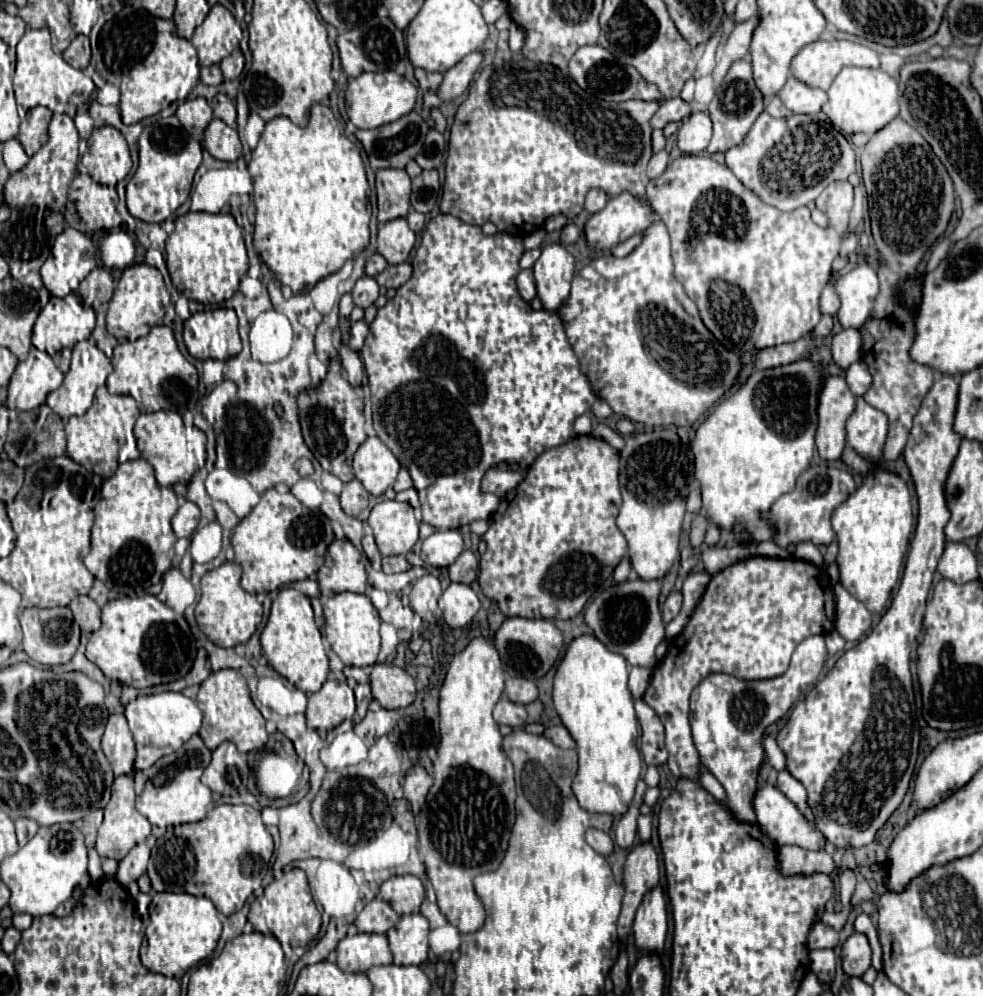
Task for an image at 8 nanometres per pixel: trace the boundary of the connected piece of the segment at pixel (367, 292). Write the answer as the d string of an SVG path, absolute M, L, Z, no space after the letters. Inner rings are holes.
M368 275L360 277L356 281L354 289L352 289L352 297L354 297L354 305L358 305L362 309L370 307L378 299L378 283L376 283L376 279L372 279Z

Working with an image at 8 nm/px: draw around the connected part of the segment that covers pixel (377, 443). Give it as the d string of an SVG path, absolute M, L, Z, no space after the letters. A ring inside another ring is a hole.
M368 437L352 457L352 471L364 489L378 497L396 481L400 463L378 437Z

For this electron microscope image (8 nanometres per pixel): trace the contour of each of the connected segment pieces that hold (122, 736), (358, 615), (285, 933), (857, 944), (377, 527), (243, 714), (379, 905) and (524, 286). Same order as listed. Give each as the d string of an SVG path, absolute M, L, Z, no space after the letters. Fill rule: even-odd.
M114 713L108 717L106 731L102 737L102 751L108 763L114 769L114 775L130 775L134 771L136 749L132 741L132 733L128 721L122 713Z
M336 593L324 601L326 619L326 639L344 665L366 667L378 661L380 651L380 615L372 601L362 593Z
M290 869L280 879L274 879L268 887L264 888L263 895L250 905L248 921L252 923L253 931L272 935L282 945L288 943L290 947L306 947L320 931L320 913L310 895L310 887L308 891L306 887L308 887L308 879L302 869ZM284 887L296 887L296 889L286 891Z
M854 933L842 945L842 969L846 975L862 977L862 973L870 967L872 949L868 937L862 933Z
M380 501L372 507L368 525L376 537L380 553L406 555L418 541L418 521L414 509L400 501Z
M220 669L216 673L210 673L208 679L200 685L196 701L204 713L200 737L210 751L214 751L222 741L232 741L242 753L260 751L268 741L268 733L264 729L266 719L254 707L248 683L236 669Z
M376 897L358 913L354 925L360 933L386 933L398 923L398 919L400 917L386 901Z
M530 269L520 271L516 283L518 283L518 291L520 291L522 299L530 303L530 301L536 297L536 285L534 285L534 275L532 275L532 271L530 271Z

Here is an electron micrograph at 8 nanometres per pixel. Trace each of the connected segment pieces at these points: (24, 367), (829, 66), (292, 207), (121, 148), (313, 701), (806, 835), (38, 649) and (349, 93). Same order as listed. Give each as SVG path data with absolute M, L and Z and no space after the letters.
M36 347L30 349L28 357L18 363L10 385L6 407L18 411L30 411L44 405L46 395L62 385L62 371L54 365L52 357Z
M822 39L822 41L814 41L812 45L806 45L804 49L800 49L800 53L796 53L796 57L792 59L790 67L792 67L792 75L798 81L804 81L808 87L826 91L842 67L874 67L876 69L880 67L880 61L878 61L876 51L860 43L840 41L840 39Z
M314 105L308 127L298 127L286 117L268 121L258 147L252 151L248 171L254 181L254 249L274 273L276 281L288 285L292 293L306 293L320 279L340 271L348 259L368 247L370 201L364 163L358 147L342 135L330 107Z
M110 125L94 129L88 139L88 151L82 155L82 163L96 183L116 187L132 169L124 135Z
M328 679L318 693L308 697L306 721L316 731L330 731L354 715L354 691L336 679Z
M764 785L756 791L754 811L760 829L776 841L776 845L800 845L804 849L822 849L824 839L820 831L810 825L800 809L788 801L774 785Z
M52 607L52 609L24 609L20 615L20 625L24 631L22 649L42 665L64 665L72 659L80 643L80 629L72 617L68 607Z
M384 71L384 73L362 73L360 77L350 79L348 89L346 89L346 111L350 121L358 129L374 129L384 123L392 123L400 119L402 115L410 113L416 105L418 91L416 87L400 77L394 71Z

